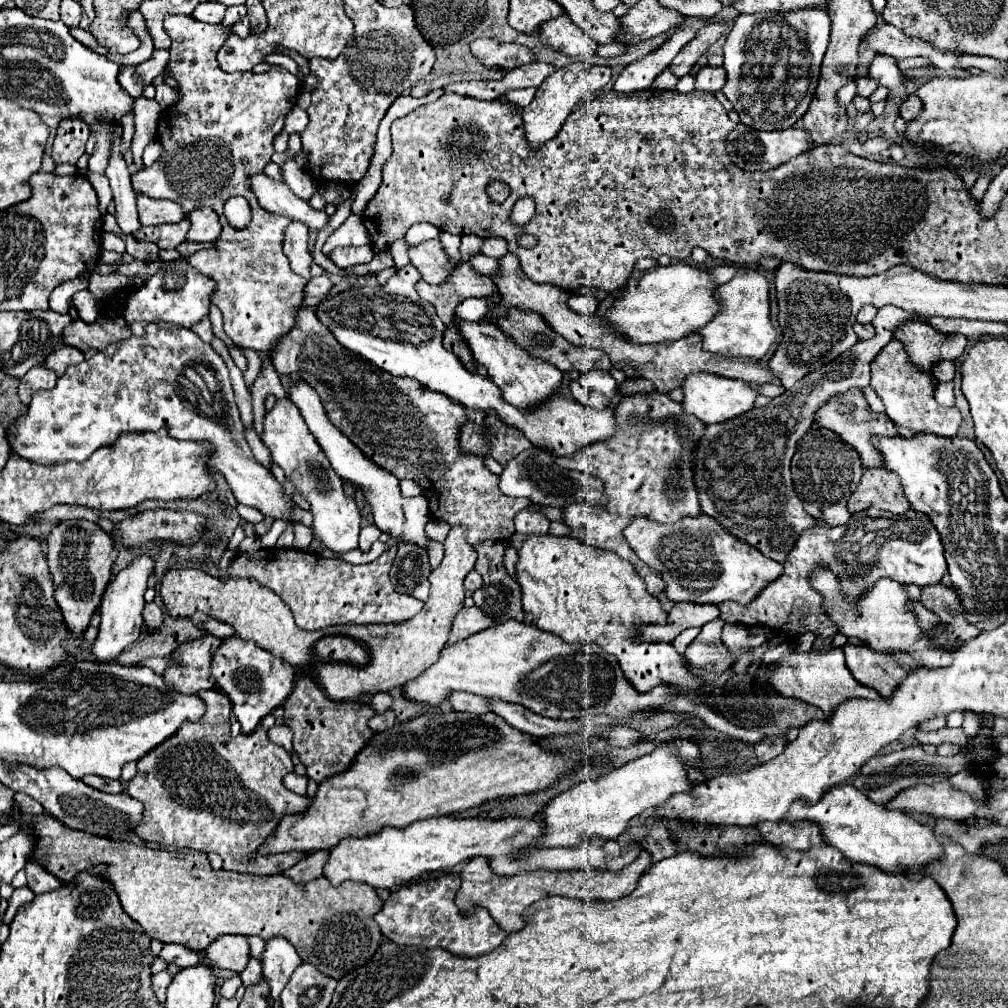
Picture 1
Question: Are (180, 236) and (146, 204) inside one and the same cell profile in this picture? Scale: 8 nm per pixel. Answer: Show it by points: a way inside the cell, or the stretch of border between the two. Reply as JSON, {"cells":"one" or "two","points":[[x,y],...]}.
{"cells":"two","points":[[142,228],[151,225],[162,225],[165,223],[175,224],[176,222],[180,222],[180,220],[183,220],[187,217]]}

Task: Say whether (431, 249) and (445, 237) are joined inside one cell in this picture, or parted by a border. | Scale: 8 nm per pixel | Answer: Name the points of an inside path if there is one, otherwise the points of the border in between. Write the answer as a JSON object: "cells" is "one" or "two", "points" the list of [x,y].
{"cells":"two","points":[[439,238],[443,246],[444,252],[446,253],[446,256],[449,258],[449,261],[451,261],[451,263],[453,263],[453,265],[456,266]]}

